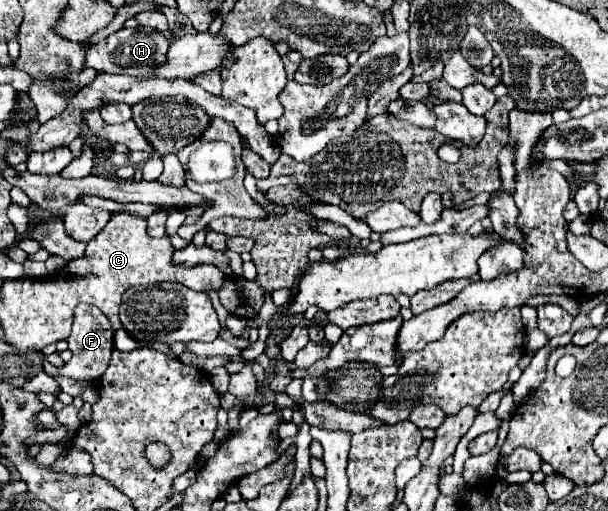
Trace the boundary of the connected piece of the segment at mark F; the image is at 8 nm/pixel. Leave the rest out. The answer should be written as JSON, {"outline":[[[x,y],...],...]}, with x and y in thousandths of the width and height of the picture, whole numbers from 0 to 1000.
{"outline":[[[130,595],[123,603],[123,630],[120,630],[120,646],[113,654],[113,685],[117,685],[117,705],[104,716],[87,716],[76,703],[71,705],[71,724],[84,736],[110,736],[120,744],[163,744],[169,736],[169,728],[176,724],[176,712],[183,705],[183,689],[186,689],[186,642],[183,630],[176,626],[176,618],[150,599],[150,595]]]}

